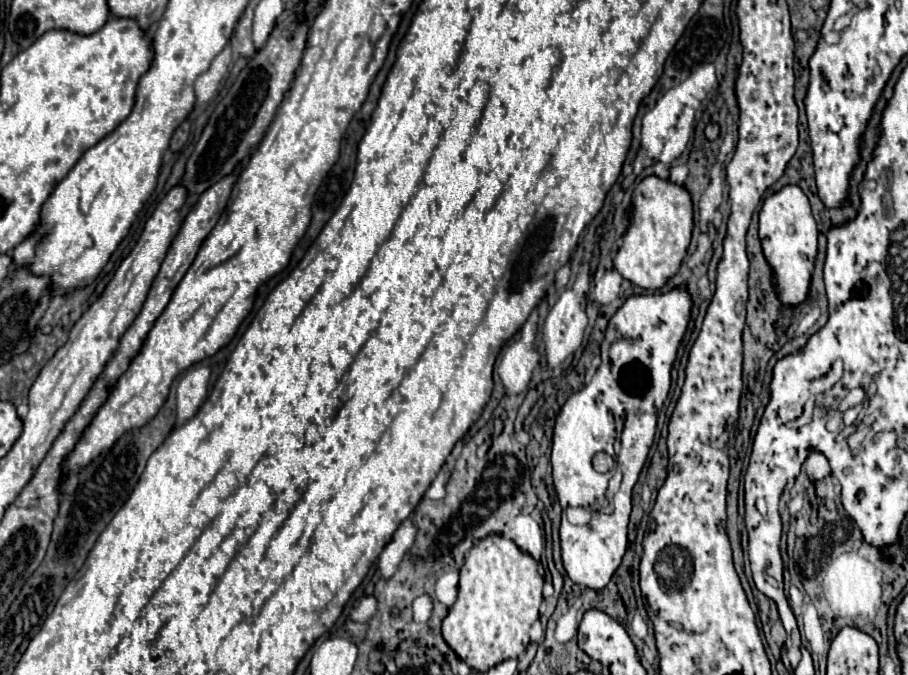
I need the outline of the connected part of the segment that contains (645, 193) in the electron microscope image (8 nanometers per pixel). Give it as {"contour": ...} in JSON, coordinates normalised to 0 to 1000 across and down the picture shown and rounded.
{"contour":[[[722,261],[709,264],[696,284],[696,320],[685,364],[676,379],[676,397],[685,412],[709,430],[729,427],[749,397],[762,350],[762,296],[753,276],[727,267]]]}

